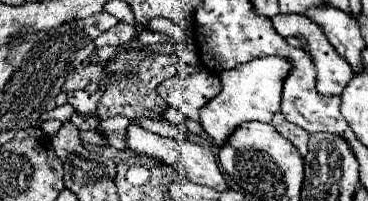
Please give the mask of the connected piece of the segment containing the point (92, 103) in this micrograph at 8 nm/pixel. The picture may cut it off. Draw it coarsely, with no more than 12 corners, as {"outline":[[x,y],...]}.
{"outline":[[69,92],[67,102],[75,112],[95,114],[101,92]]}

